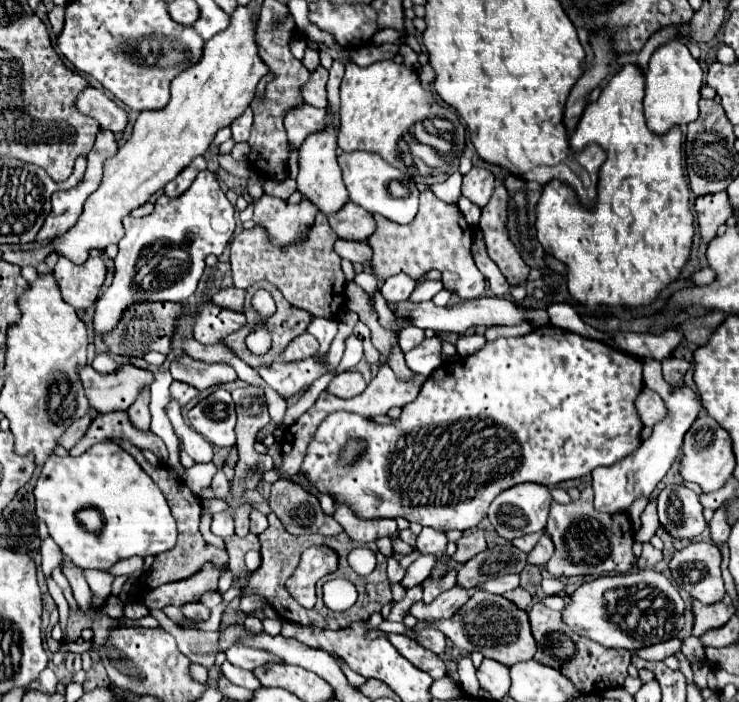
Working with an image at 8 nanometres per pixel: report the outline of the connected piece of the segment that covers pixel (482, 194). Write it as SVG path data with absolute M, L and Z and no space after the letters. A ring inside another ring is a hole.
M473 167L465 177L463 177L463 189L461 193L475 203L477 207L485 207L487 201L491 199L495 189L495 177L491 171L481 169L481 167Z

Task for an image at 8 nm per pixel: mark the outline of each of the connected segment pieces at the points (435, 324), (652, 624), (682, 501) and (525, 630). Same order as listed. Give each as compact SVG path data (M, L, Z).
M481 297L481 299L471 299L471 301L461 301L455 303L451 307L437 307L433 301L425 301L425 303L411 303L411 301L399 301L399 303L389 303L391 311L397 317L403 317L407 321L411 321L411 325L419 327L419 329L431 329L435 333L457 333L457 335L465 335L471 327L491 327L491 325L519 325L523 319L525 309L515 307L511 301L507 299L499 299L499 297Z
M643 569L615 577L599 577L581 585L571 595L571 605L563 609L563 619L573 631L579 631L579 635L587 635L605 647L635 651L673 639L683 625L683 613L685 601L677 587L673 587L663 573Z
M667 485L659 497L659 523L673 539L695 539L707 527L699 495L683 485Z
M477 591L467 601L467 605L463 605L459 609L457 615L453 615L451 619L443 619L443 623L435 623L435 627L439 627L439 631L443 631L457 647L461 647L469 653L479 651L485 657L495 659L507 667L511 667L513 663L519 663L519 661L533 659L533 655L537 651L537 643L531 635L527 611L517 609L505 597L491 595L487 591Z

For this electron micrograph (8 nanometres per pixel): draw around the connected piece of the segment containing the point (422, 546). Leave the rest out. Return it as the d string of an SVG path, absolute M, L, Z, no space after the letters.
M423 527L421 535L417 537L417 551L421 555L435 555L437 559L447 559L445 549L447 549L447 537L441 531L435 531L431 527Z

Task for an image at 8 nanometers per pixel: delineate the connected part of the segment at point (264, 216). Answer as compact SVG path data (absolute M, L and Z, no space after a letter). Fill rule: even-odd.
M263 195L249 199L249 203L253 203L253 223L265 229L267 239L275 247L301 245L317 215L317 207L309 199L289 205L285 199Z

